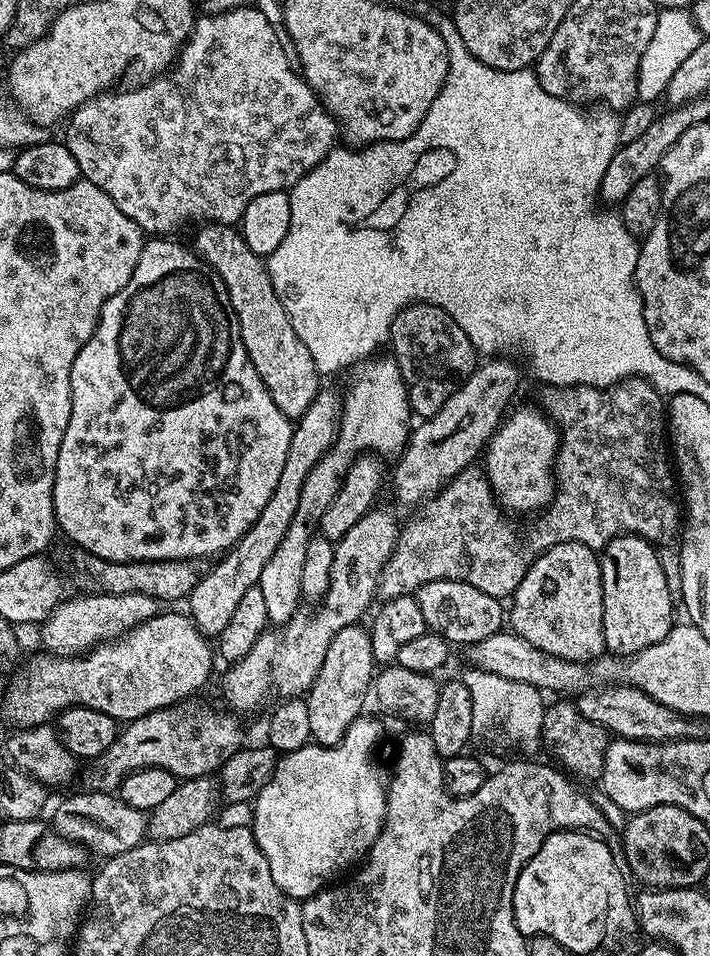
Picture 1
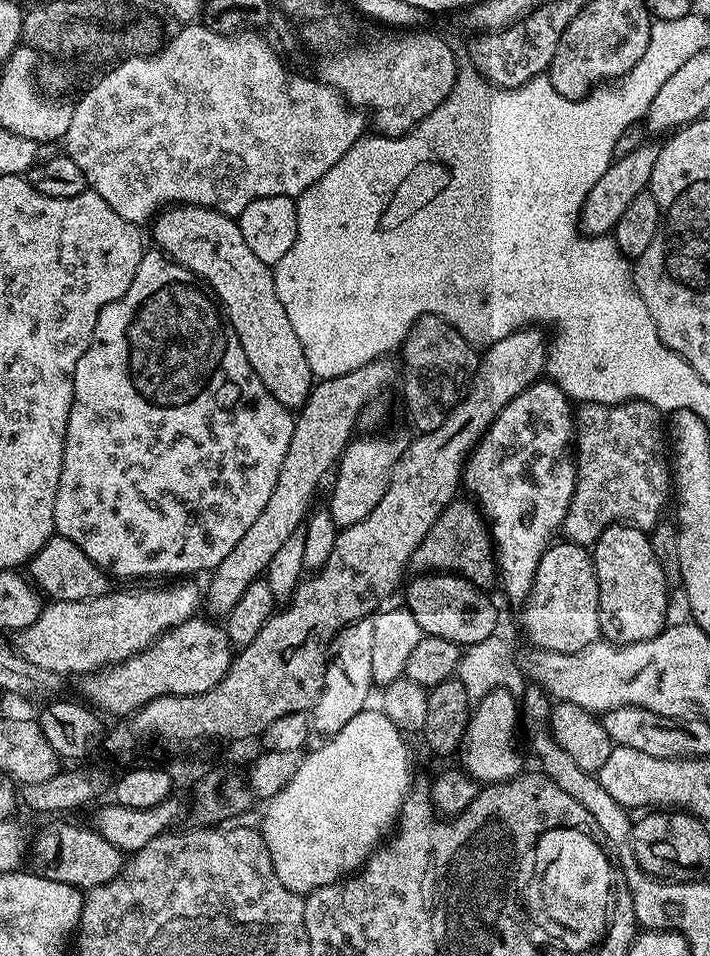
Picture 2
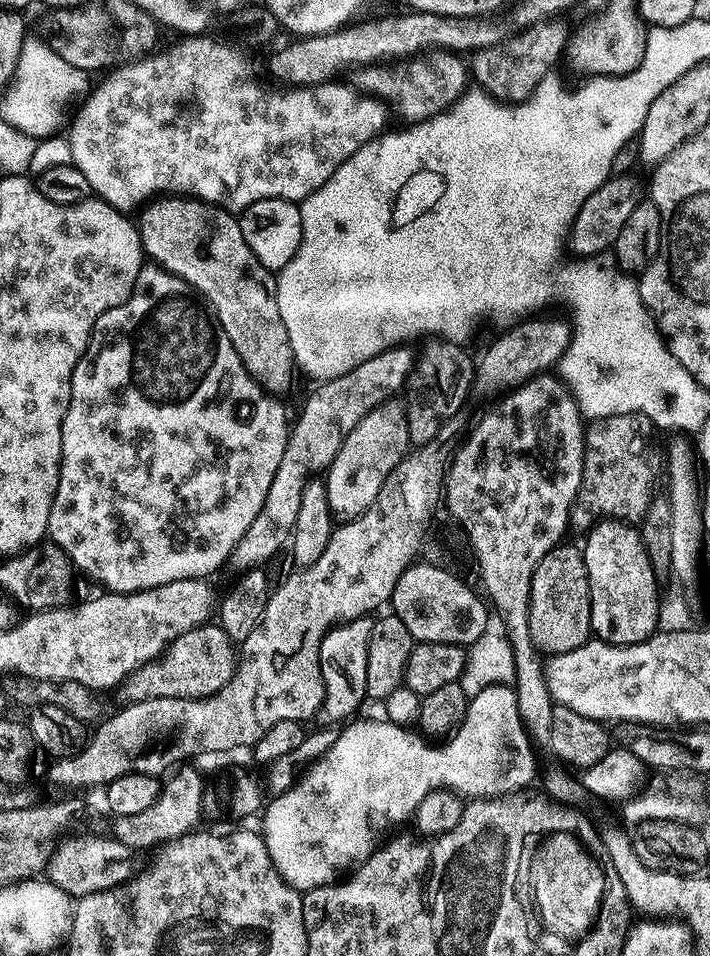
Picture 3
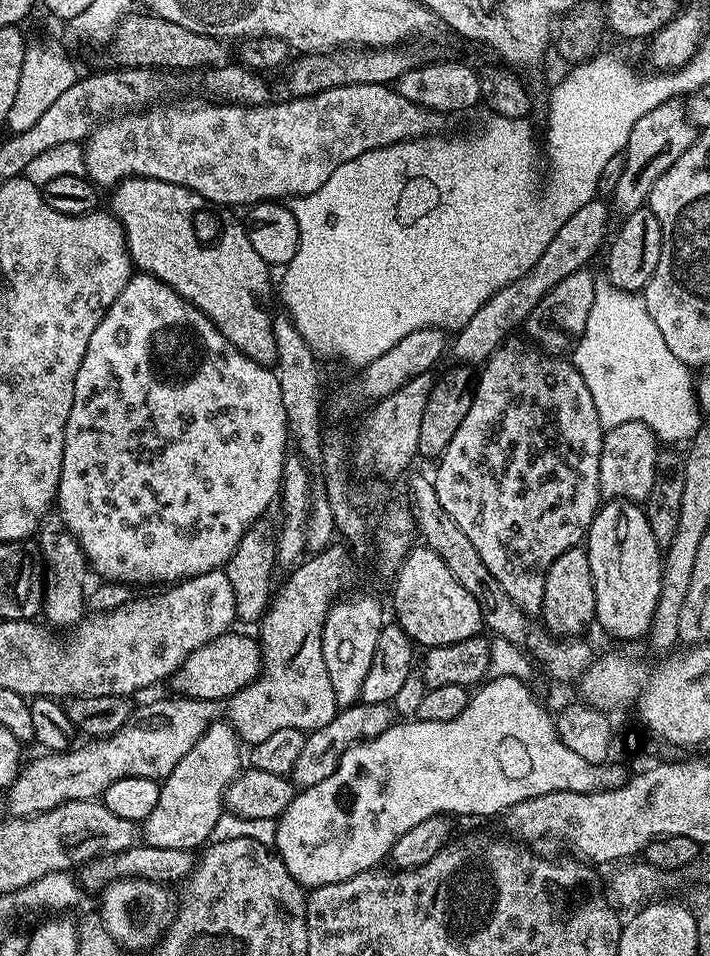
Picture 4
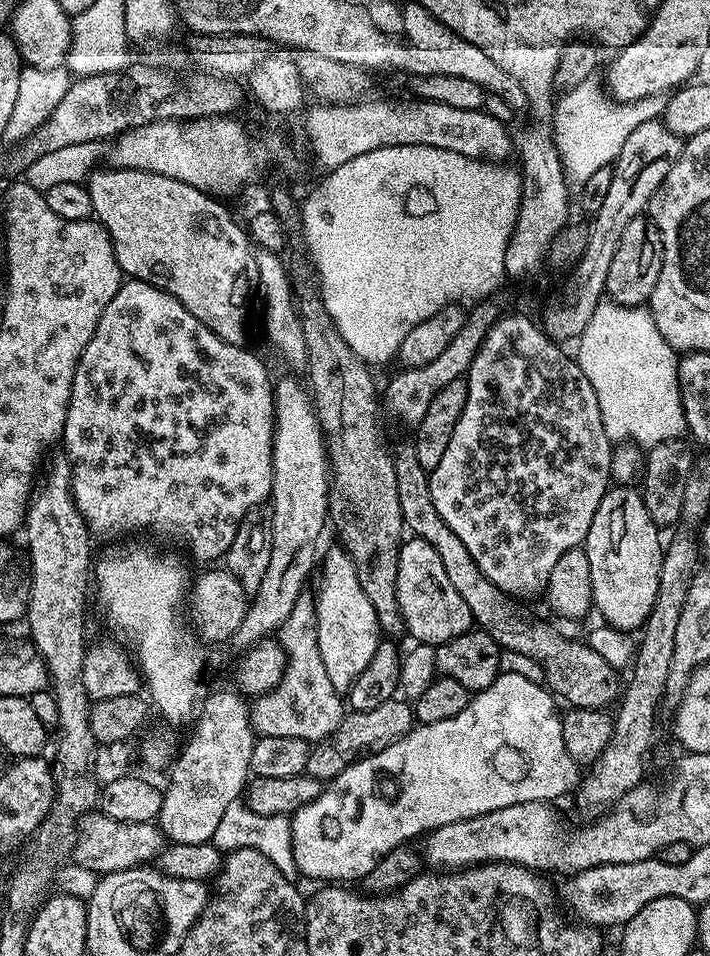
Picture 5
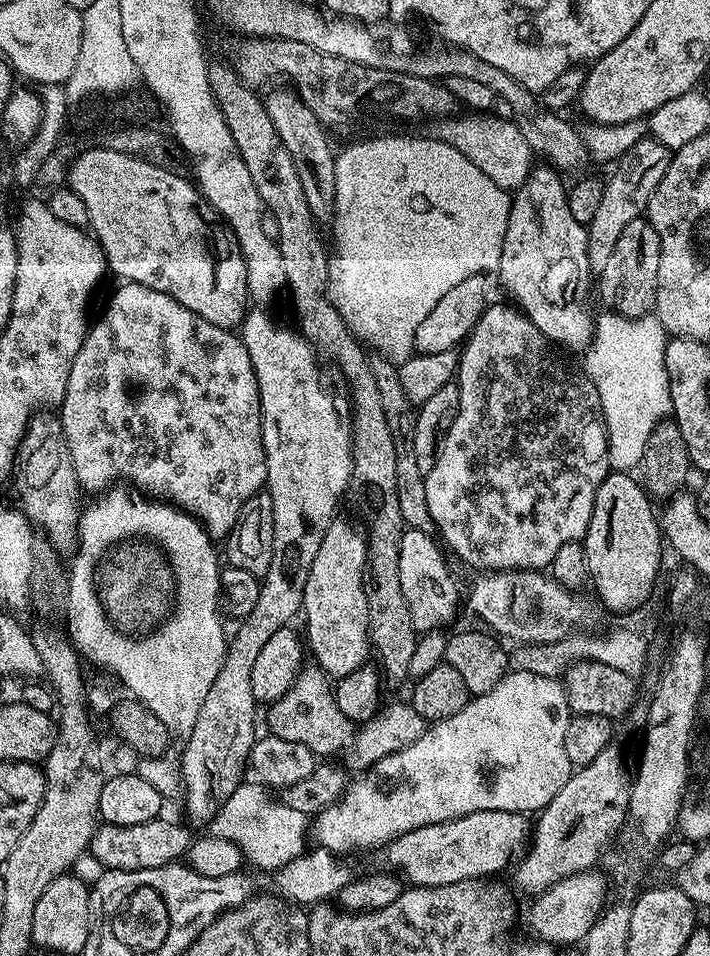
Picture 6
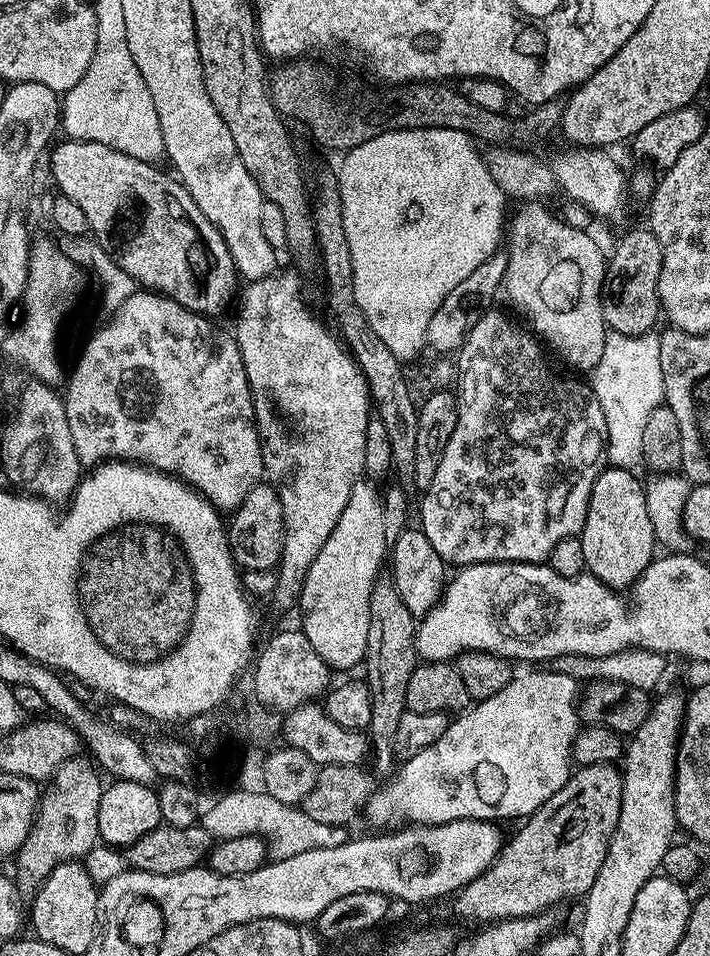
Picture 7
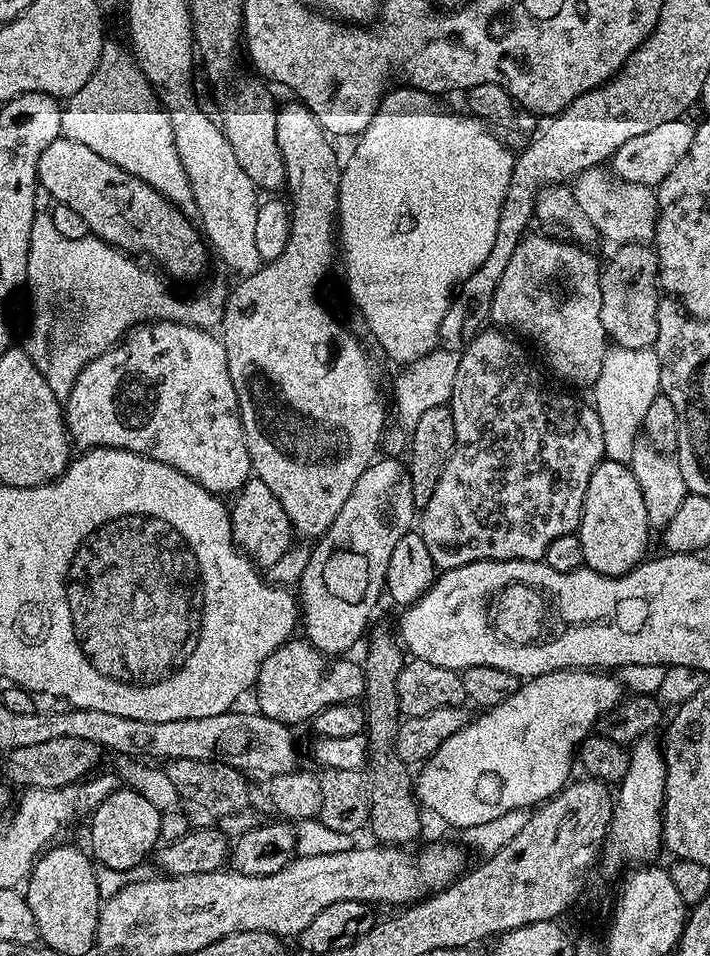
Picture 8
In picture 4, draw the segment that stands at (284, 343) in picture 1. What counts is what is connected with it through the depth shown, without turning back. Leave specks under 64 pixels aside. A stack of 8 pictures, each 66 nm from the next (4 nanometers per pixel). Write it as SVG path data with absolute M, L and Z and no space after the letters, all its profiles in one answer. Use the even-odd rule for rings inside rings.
M131 176L128 180L122 180L119 184L111 189L112 205L110 211L115 216L116 221L124 227L124 237L126 238L126 246L128 253L132 259L133 265L141 273L158 278L162 282L166 282L172 287L183 300L190 301L195 308L206 313L213 322L216 323L216 329L231 342L235 348L242 354L246 354L246 358L250 358L254 362L265 366L272 366L276 363L276 343L274 342L274 330L272 329L273 313L268 313L264 309L264 299L268 296L268 272L270 265L262 258L258 258L258 253L254 250L254 246L250 246L250 238L243 223L235 224L228 216L223 216L221 209L217 205L210 203L206 198L202 198L202 194L198 194L189 188L183 188L177 184L170 182L162 182L154 178L146 178L145 176Z

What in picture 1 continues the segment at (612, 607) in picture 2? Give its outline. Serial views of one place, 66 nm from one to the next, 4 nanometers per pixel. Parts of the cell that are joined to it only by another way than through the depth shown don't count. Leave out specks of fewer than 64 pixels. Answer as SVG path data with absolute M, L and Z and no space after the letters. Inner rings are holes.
M616 536L599 553L602 574L602 622L604 623L604 646L611 655L627 658L646 650L666 638L674 626L672 620L672 596L674 590L668 584L668 572L655 552L653 545L640 536Z

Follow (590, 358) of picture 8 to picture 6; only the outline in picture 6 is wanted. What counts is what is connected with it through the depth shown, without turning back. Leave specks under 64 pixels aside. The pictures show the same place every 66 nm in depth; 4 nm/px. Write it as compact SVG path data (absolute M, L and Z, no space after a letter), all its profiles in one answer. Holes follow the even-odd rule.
M551 166L533 167L529 177L525 180L521 188L515 189L514 195L511 197L508 205L508 221L506 222L506 234L502 242L502 250L500 251L500 262L498 265L498 273L500 272L500 280L504 283L504 288L513 296L515 307L519 308L525 316L530 318L530 322L534 326L538 326L538 330L553 345L561 344L564 348L580 348L584 350L592 343L592 329L594 327L594 312L587 308L588 291L594 288L594 269L592 263L588 261L588 229L583 224L579 224L570 214L570 206L568 205L568 192L566 185L560 181L561 175L557 169Z

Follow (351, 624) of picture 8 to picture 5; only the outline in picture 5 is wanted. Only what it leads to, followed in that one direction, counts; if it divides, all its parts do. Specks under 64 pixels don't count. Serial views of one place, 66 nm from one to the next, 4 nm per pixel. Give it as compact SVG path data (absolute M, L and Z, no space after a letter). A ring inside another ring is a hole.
M335 546L328 553L323 553L322 563L318 568L318 576L320 572L320 585L317 586L316 592L314 591L314 599L316 601L316 625L318 626L318 650L322 654L322 662L326 665L326 675L330 677L330 683L334 686L334 690L338 693L347 693L349 686L356 681L358 674L362 674L362 670L366 670L366 665L369 664L370 658L374 658L374 650L380 645L382 633L380 630L380 623L374 614L374 606L370 606L370 598L366 598L366 594L362 594L362 582L358 582L358 574L354 570L354 562L352 557L344 551L343 547Z

